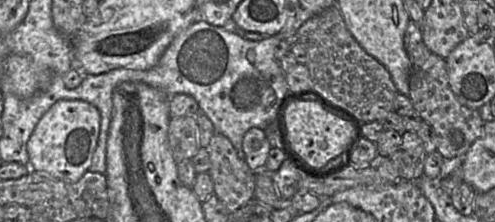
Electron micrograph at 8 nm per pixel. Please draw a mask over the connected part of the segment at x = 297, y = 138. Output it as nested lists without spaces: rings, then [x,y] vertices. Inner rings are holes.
[[[312,101],[291,102],[285,110],[285,123],[293,150],[314,168],[322,167],[337,157],[353,135],[352,127],[348,122],[327,112],[320,104]]]

